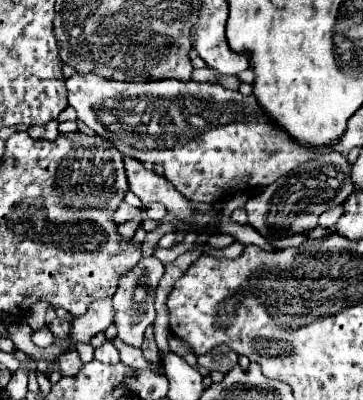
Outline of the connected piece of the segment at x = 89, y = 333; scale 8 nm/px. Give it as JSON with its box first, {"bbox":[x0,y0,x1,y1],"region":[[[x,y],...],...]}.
{"bbox":[68,299,114,347],"region":[[[110,299],[92,303],[86,315],[76,317],[72,321],[70,333],[68,333],[70,345],[74,347],[76,343],[88,343],[94,335],[106,331],[106,327],[112,323],[112,317],[114,317],[114,309],[110,305]]]}

